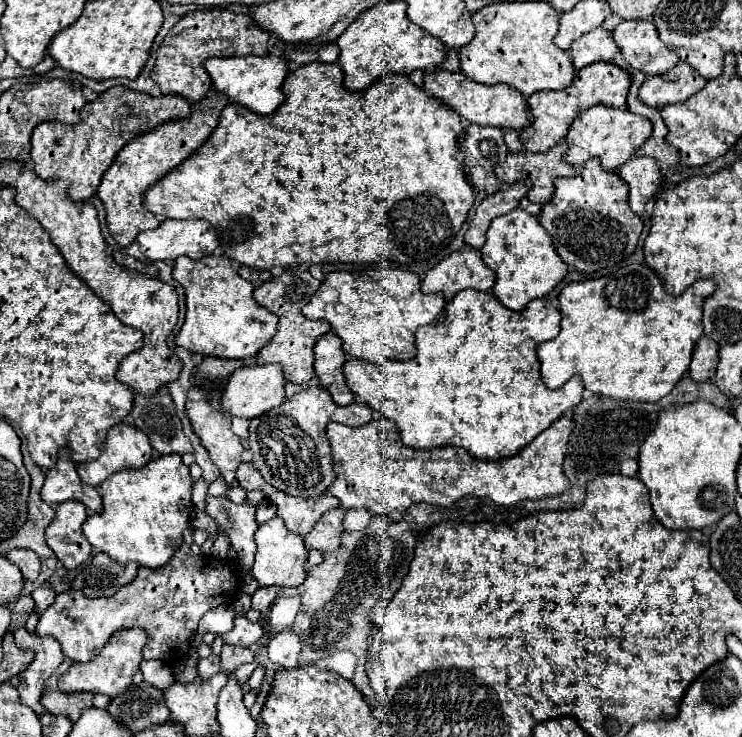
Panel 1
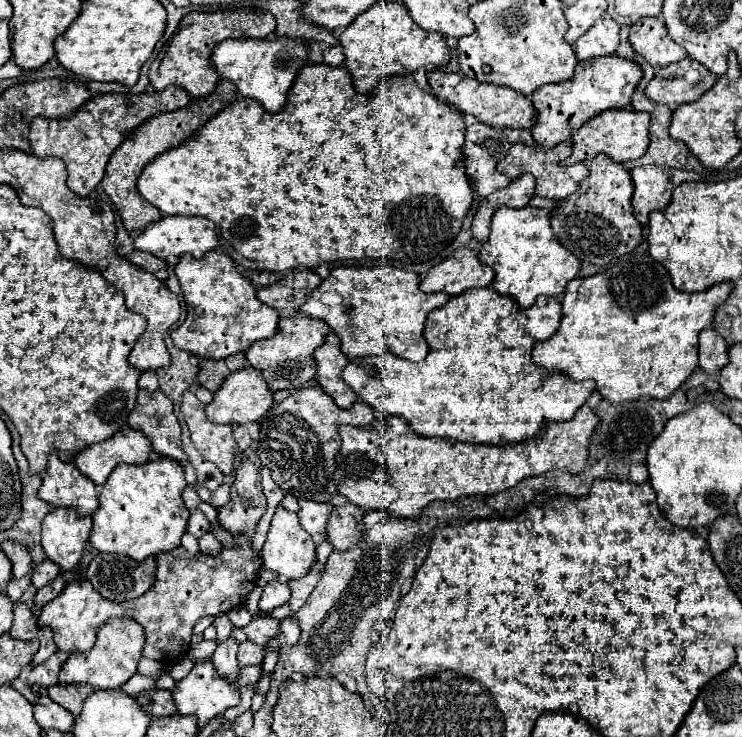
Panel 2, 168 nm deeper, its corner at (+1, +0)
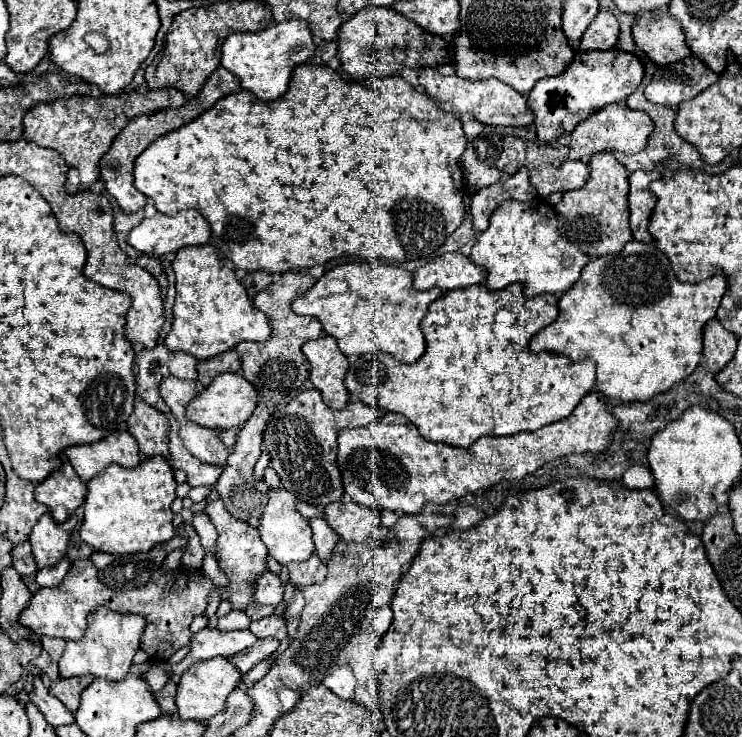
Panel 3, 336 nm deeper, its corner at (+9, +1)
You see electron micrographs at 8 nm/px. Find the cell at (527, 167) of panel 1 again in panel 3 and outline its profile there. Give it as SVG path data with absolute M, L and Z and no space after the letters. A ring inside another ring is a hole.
M506 135L504 137L504 145L502 145L502 155L500 159L496 161L496 167L506 173L506 175L512 175L516 173L520 167L526 167L530 171L530 183L536 187L538 195L540 197L546 197L550 193L556 193L556 191L572 191L572 189L580 189L590 171L588 167L582 163L582 161L566 161L566 155L568 155L568 147L560 145L556 141L554 143L538 143L538 141L524 141L524 139L518 139L514 135ZM556 161L564 161L560 167L556 167L554 163Z

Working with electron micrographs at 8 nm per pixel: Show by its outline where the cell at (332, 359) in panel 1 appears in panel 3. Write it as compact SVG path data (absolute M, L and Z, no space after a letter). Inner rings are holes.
M332 335L308 341L302 345L302 353L310 361L310 381L322 391L322 399L332 409L344 409L348 403L348 389L344 387L344 373L348 359L338 349Z

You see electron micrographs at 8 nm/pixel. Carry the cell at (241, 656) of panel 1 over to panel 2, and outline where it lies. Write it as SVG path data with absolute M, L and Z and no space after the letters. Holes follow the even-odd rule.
M242 642L238 650L240 666L260 666L264 662L264 646L254 642Z

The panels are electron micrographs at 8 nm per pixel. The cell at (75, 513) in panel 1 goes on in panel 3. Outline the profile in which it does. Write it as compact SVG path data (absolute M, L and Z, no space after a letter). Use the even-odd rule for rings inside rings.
M44 513L40 517L40 521L34 525L30 533L32 553L40 569L52 567L66 557L70 533L76 527L76 523L78 523L76 515L72 515L66 523L56 523L50 513Z

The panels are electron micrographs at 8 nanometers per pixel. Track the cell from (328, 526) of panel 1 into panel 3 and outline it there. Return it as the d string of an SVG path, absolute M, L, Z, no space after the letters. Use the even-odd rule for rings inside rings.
M336 501L324 507L324 519L328 521L328 525L334 529L334 533L340 537L340 541L354 541L360 543L364 539L368 539L372 535L372 529L378 529L380 519L378 519L378 511L376 509L368 509L364 505L358 505L354 501Z

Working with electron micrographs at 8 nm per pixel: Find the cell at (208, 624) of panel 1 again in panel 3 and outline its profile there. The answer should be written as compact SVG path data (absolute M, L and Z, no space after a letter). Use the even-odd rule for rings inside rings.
M205 627L192 635L188 655L182 659L182 663L176 665L174 675L180 675L184 669L188 669L188 665L193 665L196 661L205 661L216 655L230 657L232 653L238 653L238 651L250 647L254 641L256 641L256 637L252 637L252 633L248 629L220 633L217 628Z

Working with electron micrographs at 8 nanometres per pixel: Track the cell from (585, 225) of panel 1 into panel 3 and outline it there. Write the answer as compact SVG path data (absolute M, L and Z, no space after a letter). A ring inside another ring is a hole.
M610 153L592 155L588 183L580 191L564 193L562 201L556 203L554 209L558 215L560 235L588 255L590 261L608 253L616 253L628 241L632 241L628 225L628 171Z

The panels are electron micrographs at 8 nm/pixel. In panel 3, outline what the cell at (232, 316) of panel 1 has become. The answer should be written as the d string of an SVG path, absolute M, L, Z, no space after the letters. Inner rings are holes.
M212 245L184 247L176 253L172 269L176 273L174 323L164 339L170 351L184 351L196 359L212 359L238 341L266 341L272 333L266 313L254 307L246 289L236 281L234 271L226 267Z

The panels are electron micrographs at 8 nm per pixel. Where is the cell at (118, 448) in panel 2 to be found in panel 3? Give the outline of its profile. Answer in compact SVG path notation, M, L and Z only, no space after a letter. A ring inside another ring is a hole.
M114 431L102 441L66 449L66 457L82 481L90 481L110 463L130 469L136 467L140 463L138 453L138 441L128 431Z

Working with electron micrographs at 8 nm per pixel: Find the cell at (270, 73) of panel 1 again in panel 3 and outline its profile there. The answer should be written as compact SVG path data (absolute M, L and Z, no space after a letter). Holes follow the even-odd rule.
M292 19L276 23L256 33L234 33L222 45L220 65L240 79L240 87L254 93L260 101L274 101L286 93L296 65L306 63L316 49L308 23Z

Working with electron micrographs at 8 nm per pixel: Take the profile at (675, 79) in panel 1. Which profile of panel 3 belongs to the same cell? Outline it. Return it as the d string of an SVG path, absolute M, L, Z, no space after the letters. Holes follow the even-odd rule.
M688 55L686 59L662 65L652 75L652 81L646 85L644 95L652 103L676 107L684 101L690 101L706 87L718 81L718 75L710 71L696 55Z

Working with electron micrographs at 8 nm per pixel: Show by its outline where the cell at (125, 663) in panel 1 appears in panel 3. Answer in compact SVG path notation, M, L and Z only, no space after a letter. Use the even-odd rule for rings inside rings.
M106 607L96 609L88 617L88 627L86 627L84 637L80 641L66 643L66 651L58 663L60 677L68 679L68 677L94 675L94 677L104 677L108 681L124 679L124 675L128 673L128 669L132 665L132 657L140 647L140 635L144 631L144 625L146 625L144 617L138 617L132 613L128 613L128 615L114 613Z

